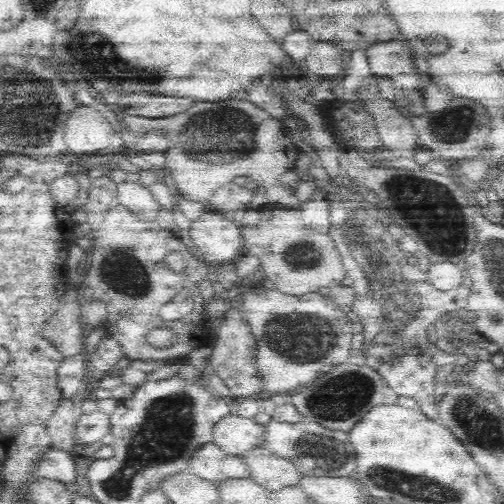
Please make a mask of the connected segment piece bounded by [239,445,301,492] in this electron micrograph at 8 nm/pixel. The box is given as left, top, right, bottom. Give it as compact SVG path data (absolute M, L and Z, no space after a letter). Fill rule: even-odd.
M266 446L252 447L248 452L240 454L239 458L248 469L248 478L270 492L276 492L284 486L294 486L300 480L301 474L293 463L270 453Z

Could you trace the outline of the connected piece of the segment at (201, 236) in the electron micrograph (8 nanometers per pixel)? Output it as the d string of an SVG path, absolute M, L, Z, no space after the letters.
M210 208L191 222L191 241L204 262L228 263L242 253L242 225Z

